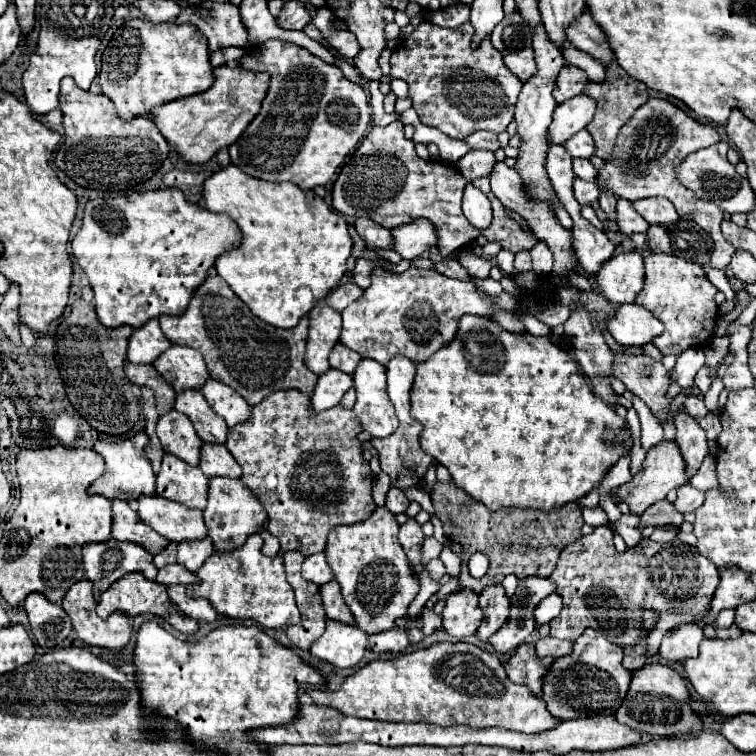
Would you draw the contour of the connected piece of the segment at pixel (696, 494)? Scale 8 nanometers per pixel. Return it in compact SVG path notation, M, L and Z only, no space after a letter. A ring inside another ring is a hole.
M684 484L678 488L678 500L674 502L674 508L684 514L684 512L692 512L700 508L702 502L704 502L704 492L692 488L690 484Z

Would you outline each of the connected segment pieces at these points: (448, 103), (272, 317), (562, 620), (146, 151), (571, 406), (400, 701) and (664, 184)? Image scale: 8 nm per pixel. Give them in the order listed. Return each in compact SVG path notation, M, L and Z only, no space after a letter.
M422 22L418 28L414 28L414 32L412 32L410 38L406 38L402 44L398 44L398 48L392 52L392 64L390 64L390 66L392 66L392 72L390 72L392 78L402 78L402 80L406 80L406 82L410 84L410 98L412 98L412 102L414 102L414 110L418 112L422 124L440 128L440 130L442 130L444 134L448 134L450 138L458 138L458 140L464 140L468 134L472 134L472 132L476 132L476 130L490 130L490 132L494 132L494 134L504 132L506 126L514 120L514 106L516 106L518 94L520 94L520 90L522 90L522 82L516 78L516 74L512 74L512 72L508 70L508 66L504 66L502 56L500 56L500 52L490 44L490 38L486 38L478 48L472 48L472 44L470 44L472 34L474 34L474 28L470 26L470 22L466 22L466 24L462 24L462 26L454 28L454 30L452 30L452 28L434 26L432 22Z
M228 164L226 168L214 172L210 178L206 178L206 182L204 182L204 186L202 186L202 198L204 198L206 210L230 216L230 218L238 224L238 228L240 228L240 232L242 232L240 244L238 244L234 250L228 250L228 252L224 252L222 256L218 256L218 260L216 260L214 266L216 266L216 272L218 272L218 274L228 282L228 286L234 290L234 294L236 294L236 296L252 310L252 314L256 314L260 320L264 320L264 322L268 322L268 324L272 324L272 326L276 326L276 328L292 328L292 326L296 326L298 320L307 315L316 305L317 300L322 300L322 298L340 282L340 278L344 276L344 272L346 272L346 260L350 258L350 252L352 252L352 238L350 238L350 234L348 234L348 222L346 222L346 218L344 218L342 214L338 214L334 208L330 208L330 206L328 206L320 196L316 196L312 190L304 192L300 186L294 186L292 182L280 182L280 184L262 182L262 180L258 180L258 178L250 178L246 172L238 170L238 166Z
M596 526L592 534L578 538L570 546L566 546L560 554L558 566L550 576L556 582L556 592L564 600L562 612L550 620L550 636L574 642L586 628L596 628L608 632L610 640L624 646L634 644L640 636L640 616L644 608L652 608L658 612L688 612L694 616L702 616L710 608L712 594L718 586L718 568L698 554L698 550L690 544L672 540L672 552L668 542L650 542L650 546L634 546L626 552L618 552L612 544L610 526Z
M64 78L60 82L60 110L64 114L64 140L60 144L60 150L56 150L54 156L54 164L68 176L72 178L78 186L84 188L98 188L104 192L120 192L120 190L128 190L134 188L136 184L146 182L148 178L152 178L152 174L162 166L162 162L166 160L170 146L164 140L164 136L158 132L158 128L154 126L154 122L148 116L138 116L130 122L122 120L116 114L114 104L110 102L110 98L106 98L104 94L90 94L80 90L72 78Z
M480 318L480 324L484 324L484 328L480 328L480 330L468 330L468 332L458 330L458 334L454 336L454 342L448 342L446 346L442 346L442 350L434 352L432 358L428 358L426 362L416 364L416 378L414 378L414 386L410 390L410 400L412 400L410 414L424 426L424 430L420 434L422 450L450 470L452 480L456 482L458 488L466 490L472 498L486 504L486 508L490 508L490 510L498 510L500 506L552 510L566 502L576 502L604 478L604 474L618 462L618 458L622 454L626 454L630 450L632 436L624 434L624 430L622 430L624 420L618 418L618 414L614 412L612 406L604 404L590 390L584 374L580 374L578 364L570 358L570 354L566 354L562 348L558 348L548 336L532 336L528 332L514 334L514 332L504 330L492 318Z
M436 642L430 648L414 650L408 654L402 654L392 660L372 660L366 666L358 668L352 676L348 676L340 690L328 692L328 690L306 690L306 694L312 698L316 704L326 704L336 708L338 712L346 716L356 716L356 718L372 718L372 720L388 720L388 722L430 722L438 726L454 726L454 724L464 724L472 728L488 728L488 726L498 726L498 728L508 728L508 730L518 730L518 732L544 732L550 730L558 724L556 718L550 716L546 710L546 704L542 698L536 698L526 686L510 682L506 678L504 666L500 660L474 646L474 644L452 644L452 642Z
M648 98L648 102L642 104L634 112L634 116L620 128L612 160L608 160L606 166L598 170L596 182L598 186L606 184L612 194L624 200L638 200L638 198L650 198L650 196L668 198L676 206L680 218L694 218L694 222L712 236L716 244L712 254L712 268L724 270L728 268L730 258L736 250L730 242L724 240L720 232L720 222L724 220L722 208L718 208L714 202L698 198L694 192L684 188L674 174L674 166L682 162L690 152L708 148L718 140L720 140L720 134L714 126L694 120L682 108L678 108L676 104L664 98Z

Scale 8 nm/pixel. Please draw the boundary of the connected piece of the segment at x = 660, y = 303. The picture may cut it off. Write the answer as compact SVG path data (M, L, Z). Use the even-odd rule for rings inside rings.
M652 252L644 258L644 268L646 280L642 292L636 298L636 304L648 308L664 324L664 332L654 338L656 348L662 354L678 356L686 348L702 346L706 340L710 340L718 320L718 304L714 300L718 288L706 278L704 268L678 256Z

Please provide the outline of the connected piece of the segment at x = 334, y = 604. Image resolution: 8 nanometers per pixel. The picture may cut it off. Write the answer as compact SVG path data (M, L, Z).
M332 580L328 584L322 584L320 586L320 596L322 596L322 604L324 604L324 610L326 610L328 618L338 620L338 622L346 622L346 624L354 624L354 616L348 610L336 580Z

